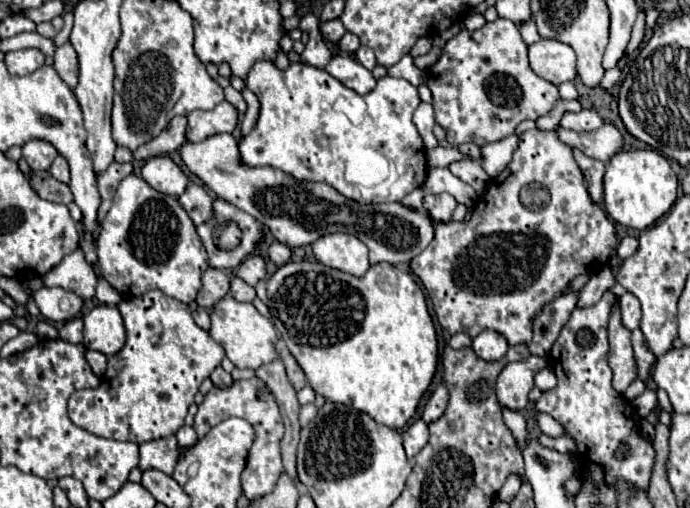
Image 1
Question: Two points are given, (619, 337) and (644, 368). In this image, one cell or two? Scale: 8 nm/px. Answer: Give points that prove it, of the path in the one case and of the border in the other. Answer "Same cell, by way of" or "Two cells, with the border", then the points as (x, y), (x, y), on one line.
Two cells, with the border (631, 331), (631, 343), (633, 346), (634, 356), (636, 359), (638, 377)

